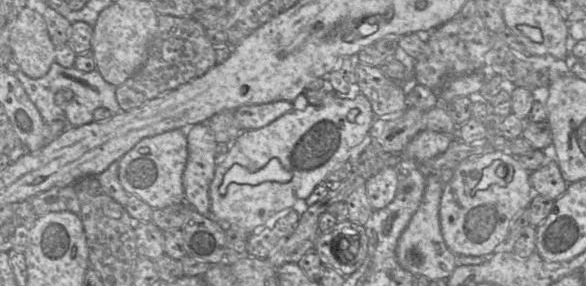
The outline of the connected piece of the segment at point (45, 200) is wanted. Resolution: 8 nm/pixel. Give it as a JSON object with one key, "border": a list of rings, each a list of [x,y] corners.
{"border":[[[73,186],[55,187],[29,199],[36,215],[43,216],[50,212],[70,211],[79,215],[80,203]]]}

